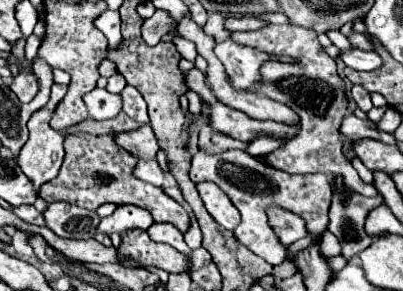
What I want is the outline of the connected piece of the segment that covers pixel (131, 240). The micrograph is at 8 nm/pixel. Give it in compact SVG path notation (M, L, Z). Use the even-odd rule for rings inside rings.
M147 231L125 233L119 253L125 257L125 261L123 261L125 267L155 265L169 273L179 273L189 267L189 261L183 253L173 249L171 245L151 241Z

